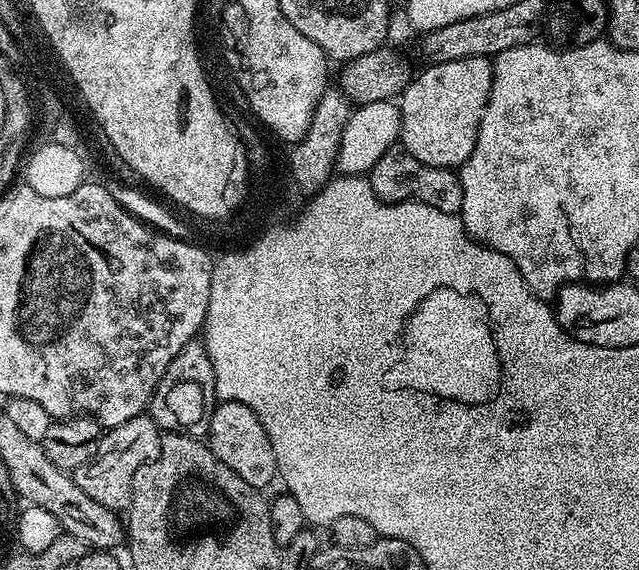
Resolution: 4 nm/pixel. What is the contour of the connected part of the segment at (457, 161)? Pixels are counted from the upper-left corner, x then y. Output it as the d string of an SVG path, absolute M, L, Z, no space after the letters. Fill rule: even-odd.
M489 57L433 63L417 71L400 95L402 108L401 145L429 166L461 168L472 156L480 120L488 104L494 68Z

